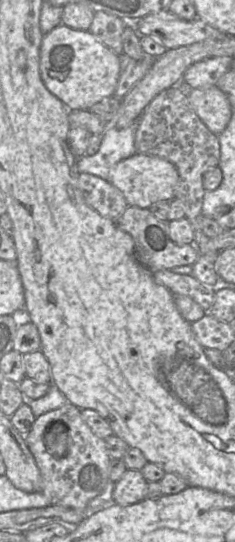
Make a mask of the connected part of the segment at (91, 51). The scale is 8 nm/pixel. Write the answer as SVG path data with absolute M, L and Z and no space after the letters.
M60 24L43 36L40 48L40 76L47 90L68 110L89 110L94 104L114 95L120 75L120 58L87 30L75 30Z

